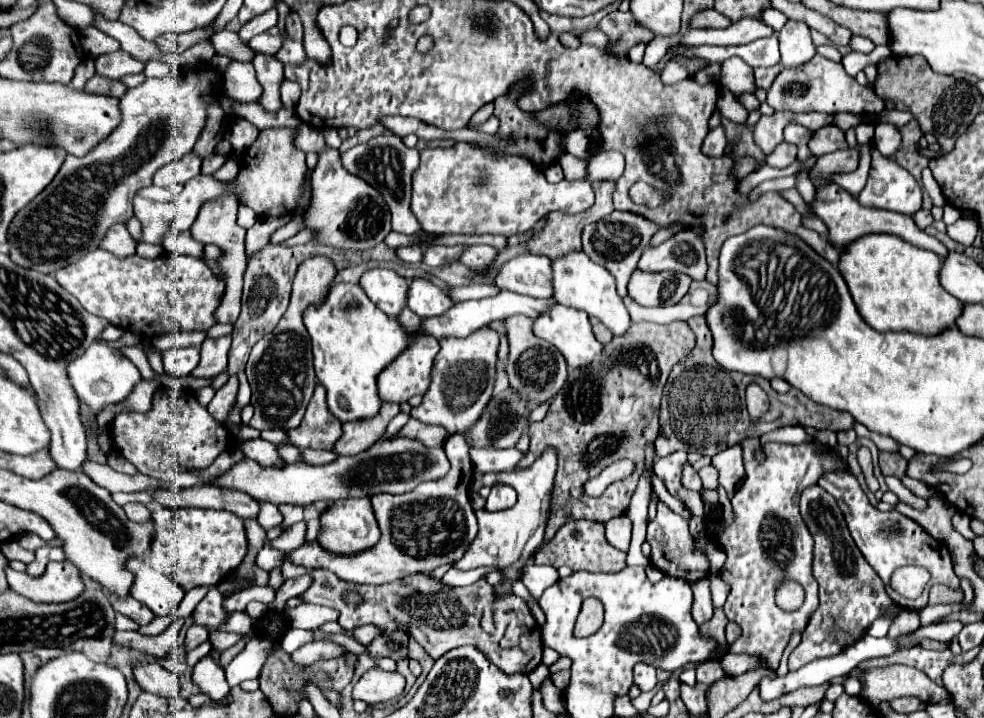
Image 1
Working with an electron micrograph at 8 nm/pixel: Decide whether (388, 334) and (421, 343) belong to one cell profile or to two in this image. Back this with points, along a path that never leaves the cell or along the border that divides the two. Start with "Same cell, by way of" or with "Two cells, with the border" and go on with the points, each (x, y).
Two cells, with the border (380, 373), (411, 342), (411, 337), (404, 330), (404, 327), (399, 325), (396, 317)

